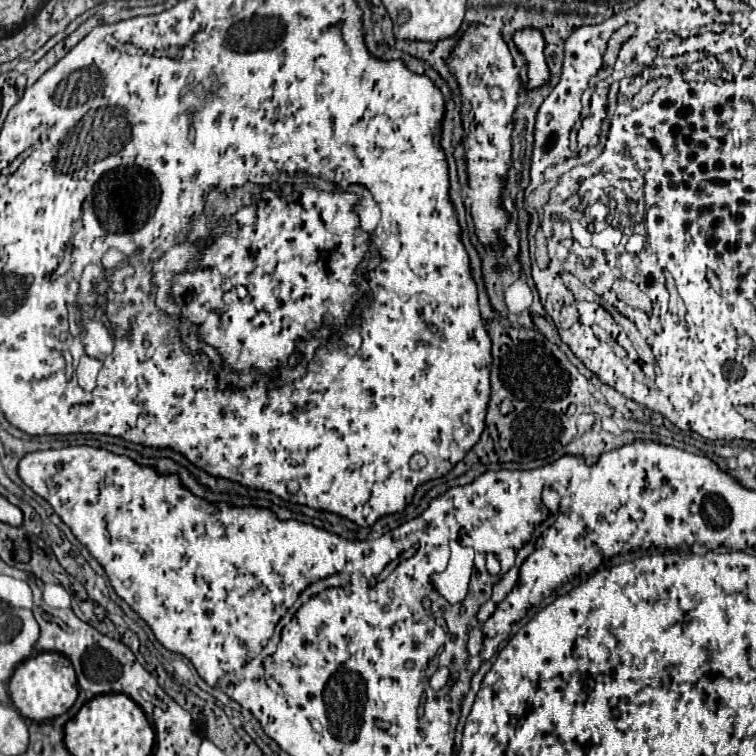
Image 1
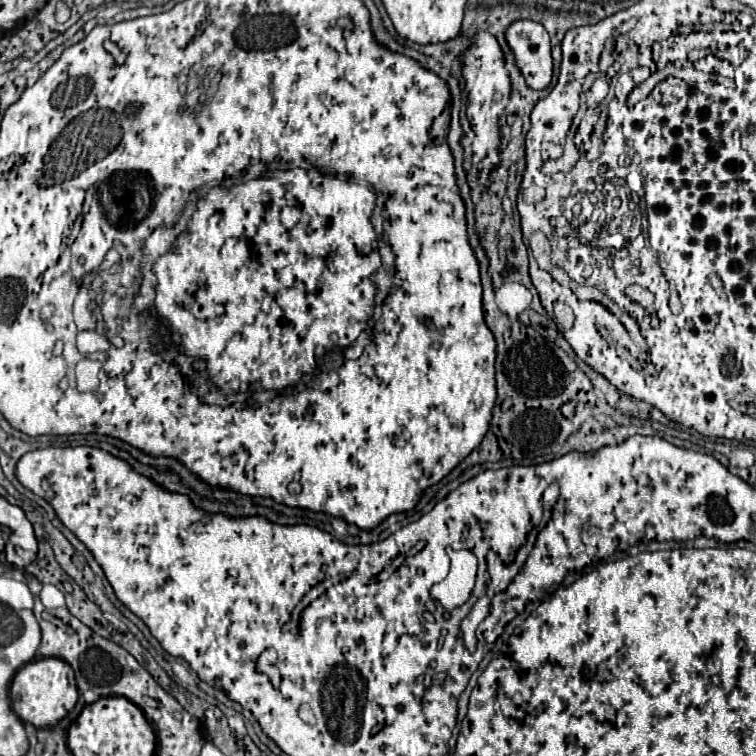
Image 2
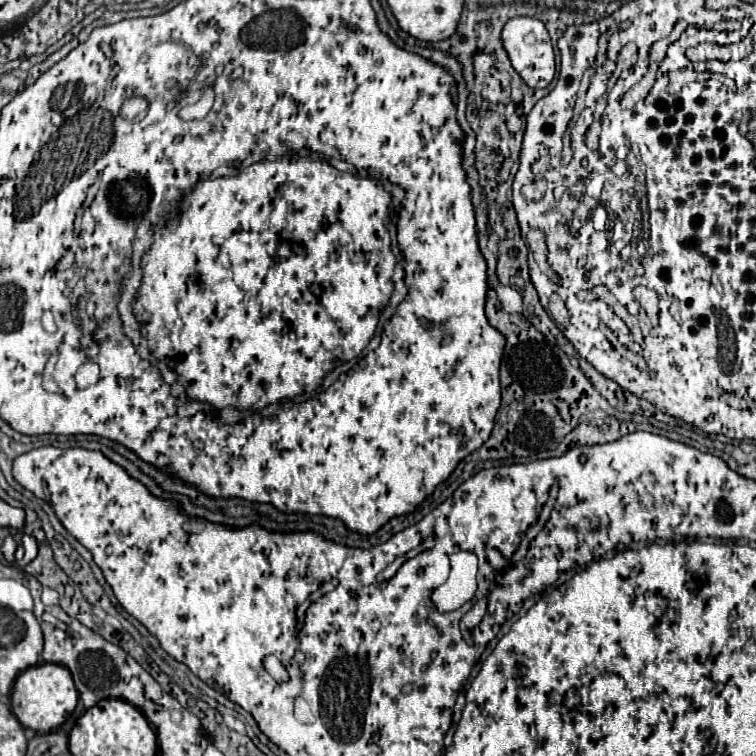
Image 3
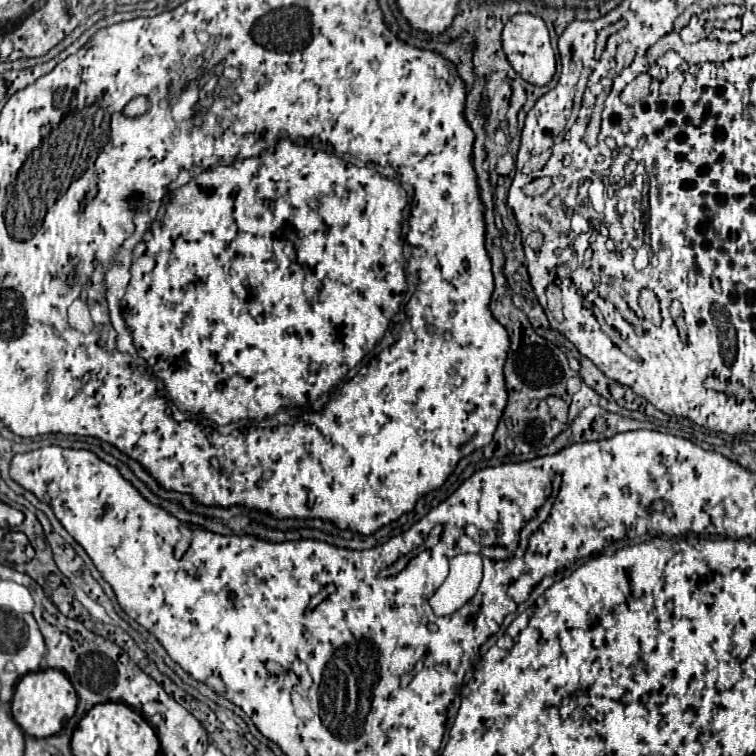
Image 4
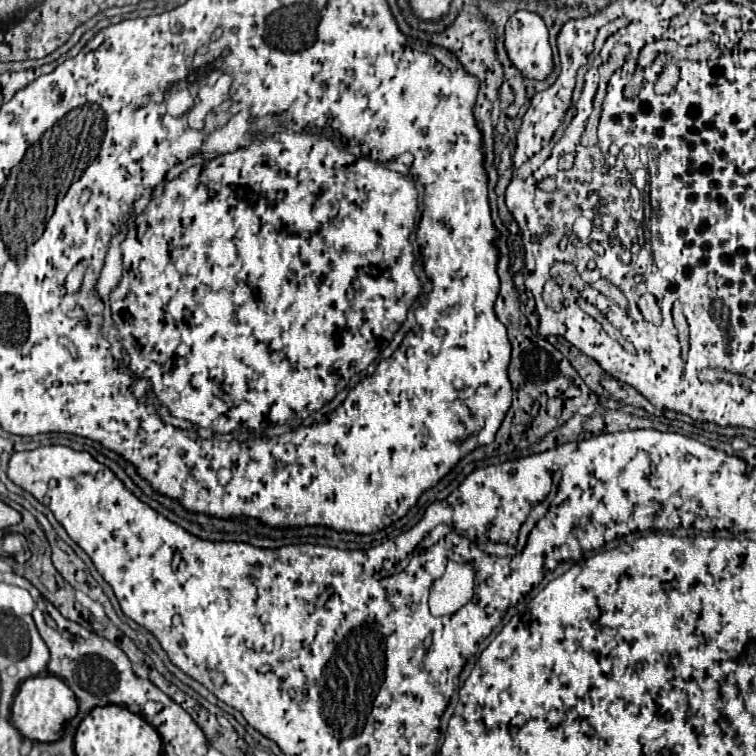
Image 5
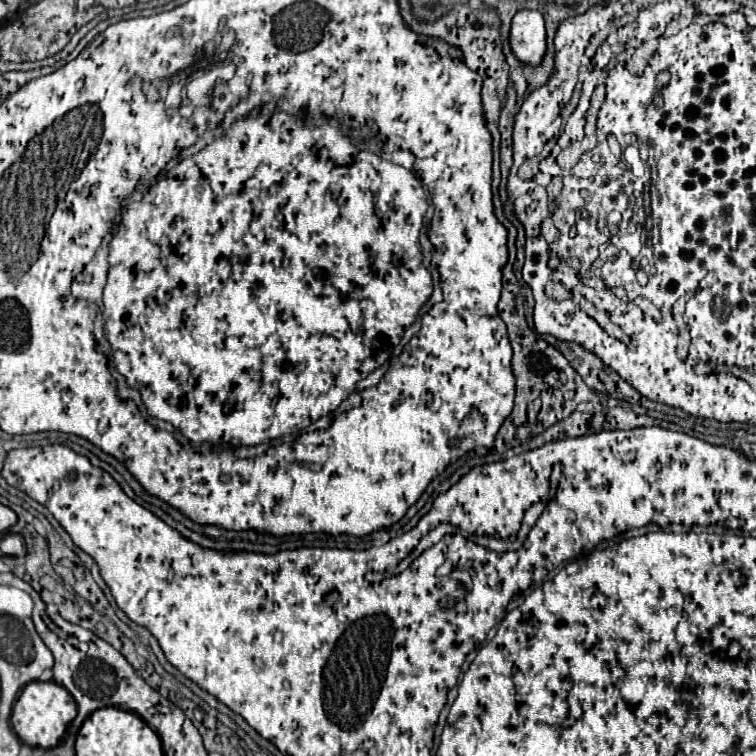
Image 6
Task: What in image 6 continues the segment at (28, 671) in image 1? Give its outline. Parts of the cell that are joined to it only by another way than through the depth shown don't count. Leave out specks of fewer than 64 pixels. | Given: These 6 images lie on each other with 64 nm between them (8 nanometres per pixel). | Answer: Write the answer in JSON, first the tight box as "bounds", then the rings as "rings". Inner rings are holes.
{"bounds":[12,680,76,748],"rings":[[[54,680],[26,684],[12,708],[12,728],[18,734],[18,738],[24,744],[40,748],[54,748],[56,744],[60,744],[60,738],[64,736],[68,724],[74,718],[76,718],[76,700],[64,686],[56,684]]]}

